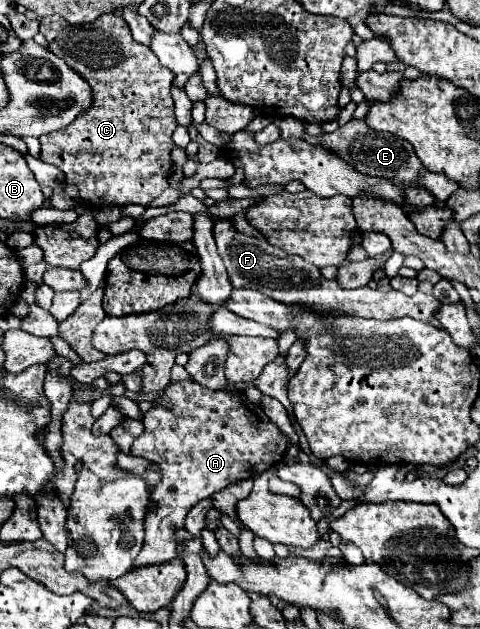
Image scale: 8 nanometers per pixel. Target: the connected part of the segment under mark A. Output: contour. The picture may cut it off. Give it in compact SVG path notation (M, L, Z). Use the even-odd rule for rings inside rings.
M193 380L169 382L163 396L159 396L151 410L143 416L143 426L145 432L133 442L129 454L155 464L159 468L157 472L161 474L161 484L149 488L151 500L153 504L157 504L157 508L153 508L153 512L145 516L145 544L135 560L135 566L161 564L173 560L177 556L177 536L173 536L173 528L183 528L187 512L199 500L213 496L231 482L259 476L271 466L283 462L285 452L289 448L287 436L279 430L277 424L267 420L261 404L249 402L243 392L239 394L227 390L209 390Z

